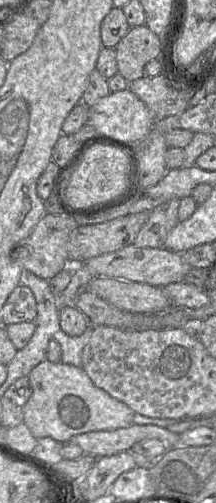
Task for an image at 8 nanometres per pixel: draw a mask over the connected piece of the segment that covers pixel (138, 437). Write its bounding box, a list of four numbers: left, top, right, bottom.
[69,424,179,458]

